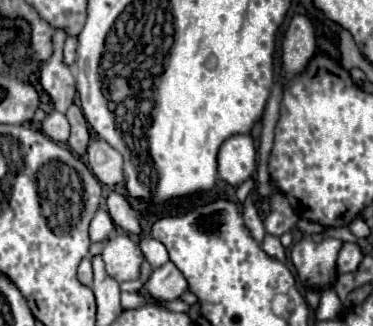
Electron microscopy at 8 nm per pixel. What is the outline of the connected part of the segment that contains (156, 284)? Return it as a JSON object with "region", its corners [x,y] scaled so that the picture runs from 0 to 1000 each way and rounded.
{"region":[[[445,804],[434,822],[413,828],[402,853],[386,865],[386,877],[375,883],[386,908],[418,920],[472,920],[499,890],[504,890],[504,865],[461,804]]]}

